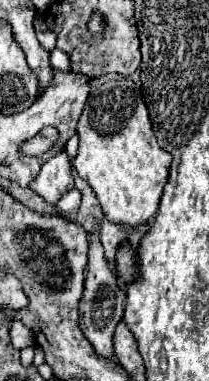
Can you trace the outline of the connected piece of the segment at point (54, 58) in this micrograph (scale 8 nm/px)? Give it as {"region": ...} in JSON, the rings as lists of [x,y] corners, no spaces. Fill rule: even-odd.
{"region":[[[55,48],[53,51],[51,51],[50,63],[55,69],[59,69],[63,72],[72,72],[69,57],[58,48]]]}

